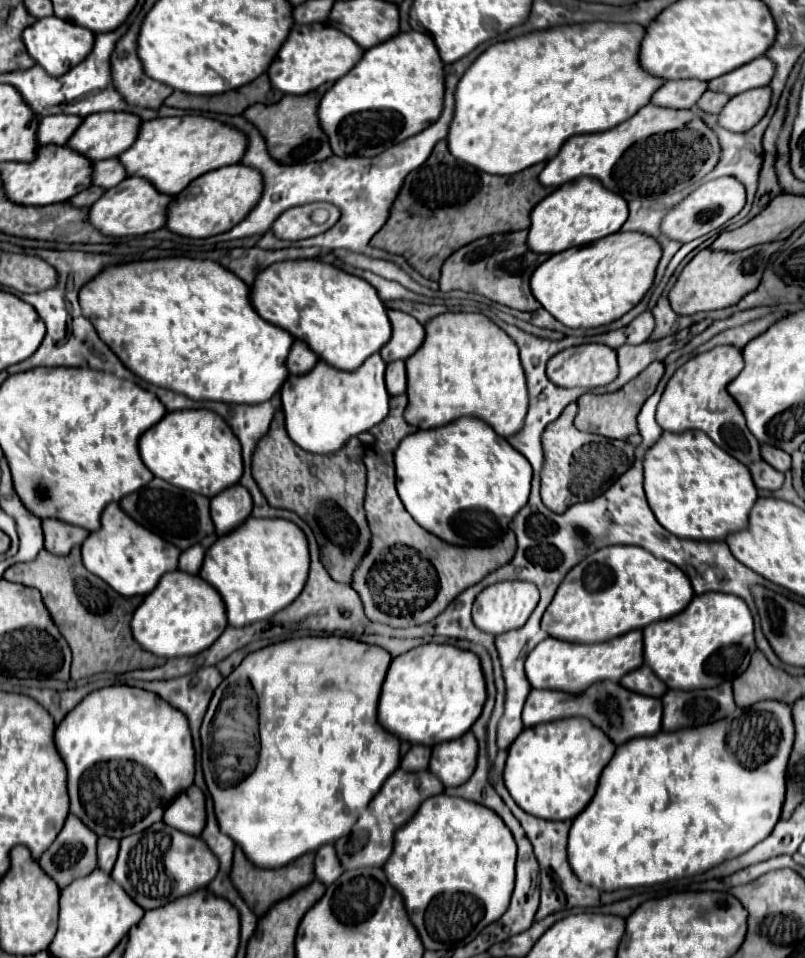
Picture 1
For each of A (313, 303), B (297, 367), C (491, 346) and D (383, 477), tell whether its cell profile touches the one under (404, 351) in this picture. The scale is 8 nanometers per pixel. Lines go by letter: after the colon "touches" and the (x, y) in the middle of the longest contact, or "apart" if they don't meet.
A: touches (390, 328)
B: apart
C: touches (420, 345)
D: apart

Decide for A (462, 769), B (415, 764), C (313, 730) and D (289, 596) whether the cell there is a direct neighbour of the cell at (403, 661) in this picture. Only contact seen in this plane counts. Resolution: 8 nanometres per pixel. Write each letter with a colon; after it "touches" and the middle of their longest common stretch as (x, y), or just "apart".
A: touches (451, 739)
B: touches (422, 744)
C: touches (378, 703)
D: apart

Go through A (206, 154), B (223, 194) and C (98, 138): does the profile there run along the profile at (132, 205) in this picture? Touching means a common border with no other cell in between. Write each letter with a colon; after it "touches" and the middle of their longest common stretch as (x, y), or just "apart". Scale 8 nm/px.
A: touches (152, 184)
B: touches (168, 209)
C: apart

